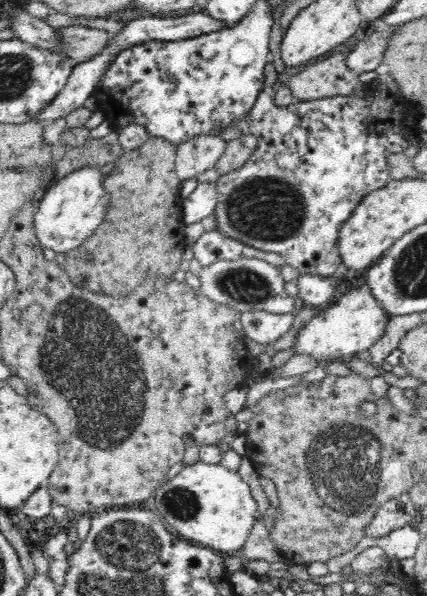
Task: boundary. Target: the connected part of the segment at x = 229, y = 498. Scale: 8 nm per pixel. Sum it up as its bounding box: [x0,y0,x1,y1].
[153,461,257,556]

